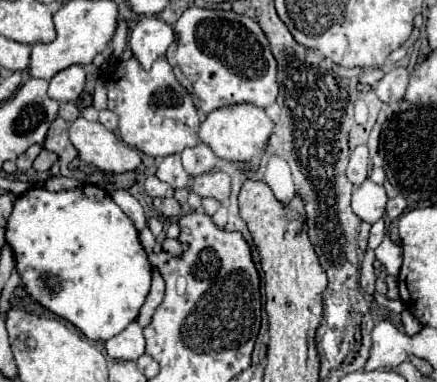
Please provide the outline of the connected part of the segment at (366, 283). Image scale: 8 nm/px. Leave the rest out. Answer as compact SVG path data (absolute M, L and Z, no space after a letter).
M367 249L365 253L365 261L361 267L361 289L369 295L375 295L375 271L373 271L373 261L375 261L375 253L373 249Z

